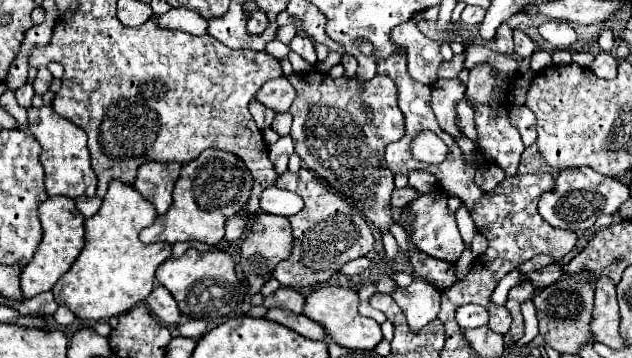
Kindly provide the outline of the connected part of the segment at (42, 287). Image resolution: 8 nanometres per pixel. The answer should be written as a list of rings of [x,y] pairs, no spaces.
[[[68,196],[46,198],[38,208],[38,218],[42,222],[42,232],[44,232],[42,242],[36,248],[32,260],[24,266],[22,276],[20,276],[22,292],[26,298],[32,298],[46,290],[52,290],[52,286],[58,282],[58,278],[68,272],[68,268],[74,264],[78,254],[82,252],[84,236],[86,236],[84,216],[78,212],[74,200]]]

